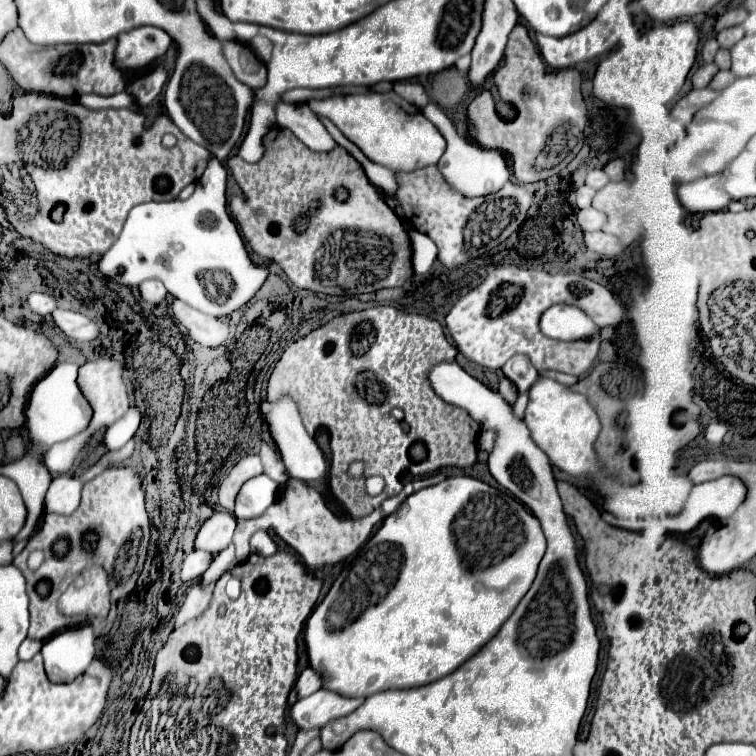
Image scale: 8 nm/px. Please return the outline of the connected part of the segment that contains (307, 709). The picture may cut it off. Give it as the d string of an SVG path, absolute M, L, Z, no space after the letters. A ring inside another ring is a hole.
M321 688L307 698L301 698L291 708L291 718L299 728L321 728L333 718L341 718L351 714L363 704L365 698L349 698L343 694L335 694L333 690Z

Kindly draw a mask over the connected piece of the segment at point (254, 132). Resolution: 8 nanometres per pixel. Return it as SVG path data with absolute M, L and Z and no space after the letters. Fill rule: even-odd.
M249 126L241 146L239 146L238 155L247 162L257 162L263 156L263 144L261 138L265 136L265 126Z

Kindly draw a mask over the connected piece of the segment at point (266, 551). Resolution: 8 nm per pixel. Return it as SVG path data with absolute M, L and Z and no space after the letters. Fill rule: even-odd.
M257 532L250 540L250 553L259 554L259 556L269 556L275 554L277 546L273 538L267 532Z

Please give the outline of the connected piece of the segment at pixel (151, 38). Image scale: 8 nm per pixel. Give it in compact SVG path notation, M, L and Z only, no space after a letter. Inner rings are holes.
M139 26L119 34L115 62L119 68L137 70L149 66L155 58L163 56L171 44L165 30L155 26Z

